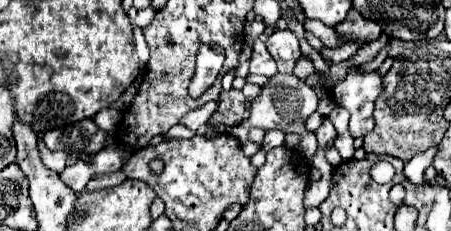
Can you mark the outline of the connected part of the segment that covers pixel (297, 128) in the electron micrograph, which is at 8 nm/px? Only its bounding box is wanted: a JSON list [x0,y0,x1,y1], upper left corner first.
[247,72,319,158]

